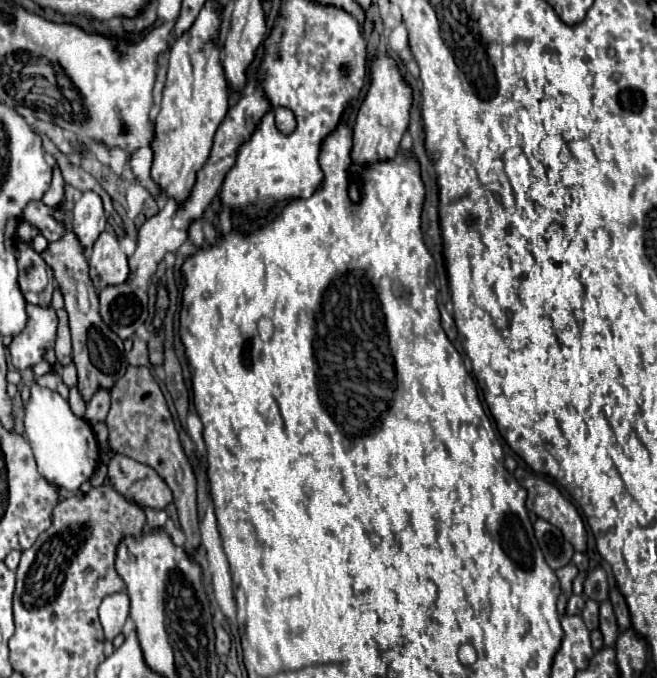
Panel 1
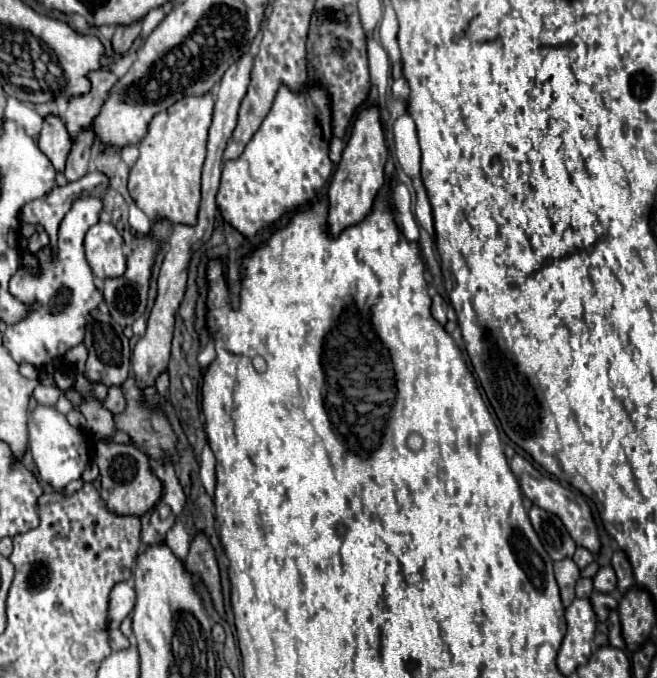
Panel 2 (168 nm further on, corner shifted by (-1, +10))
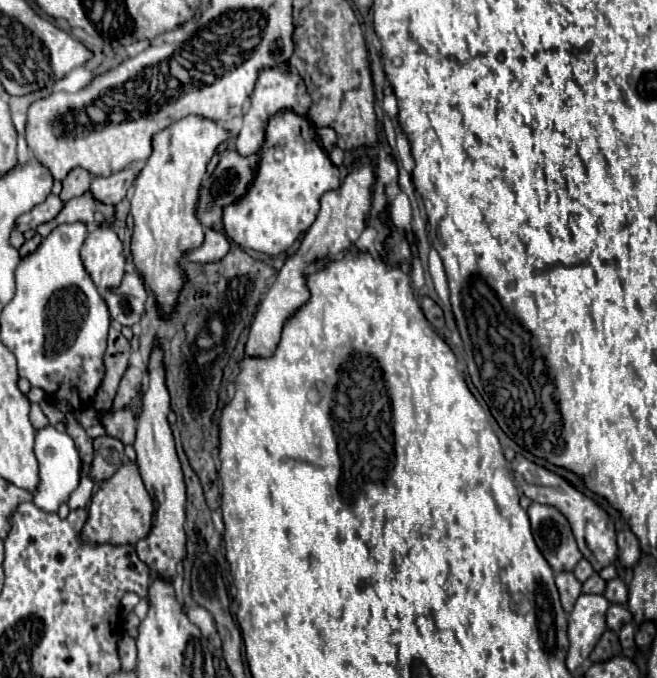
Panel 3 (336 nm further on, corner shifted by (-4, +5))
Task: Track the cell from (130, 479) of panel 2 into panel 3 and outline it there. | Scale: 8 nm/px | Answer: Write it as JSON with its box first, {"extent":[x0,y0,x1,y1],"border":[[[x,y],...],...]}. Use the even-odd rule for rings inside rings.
{"extent":[81,462,153,544],"border":[[[125,462],[109,480],[101,482],[97,494],[89,504],[89,518],[81,530],[81,540],[89,544],[137,544],[151,530],[153,520],[153,500],[147,494],[143,480],[139,476],[137,464]]]}

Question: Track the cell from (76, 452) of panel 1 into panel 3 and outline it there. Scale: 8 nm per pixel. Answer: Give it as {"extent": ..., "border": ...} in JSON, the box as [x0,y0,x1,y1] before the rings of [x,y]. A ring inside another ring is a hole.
{"extent":[33,426,81,512],"border":[[[47,426],[47,428],[39,430],[35,436],[35,456],[39,460],[41,484],[37,488],[33,502],[35,502],[35,506],[39,506],[45,512],[57,512],[59,506],[63,502],[67,502],[71,492],[79,486],[81,460],[79,460],[77,448],[73,444],[73,438],[67,432],[57,432],[53,426]]]}

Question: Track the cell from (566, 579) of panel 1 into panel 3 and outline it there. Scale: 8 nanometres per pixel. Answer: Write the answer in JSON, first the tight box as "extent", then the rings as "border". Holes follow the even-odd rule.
{"extent":[555,572,581,614],"border":[[[563,572],[563,574],[557,574],[555,576],[555,584],[557,584],[559,596],[561,596],[563,610],[569,614],[573,610],[575,600],[581,594],[581,582],[573,576],[573,572]]]}

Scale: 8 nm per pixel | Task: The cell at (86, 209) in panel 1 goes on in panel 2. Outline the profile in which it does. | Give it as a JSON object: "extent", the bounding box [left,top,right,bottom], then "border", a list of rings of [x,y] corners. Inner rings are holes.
{"extent":[4,195,102,367],"border":[[[88,195],[76,199],[72,209],[60,223],[58,255],[50,257],[50,249],[46,247],[38,253],[42,261],[40,275],[30,275],[26,269],[20,267],[18,273],[10,279],[10,293],[14,297],[24,303],[38,301],[42,305],[42,311],[30,313],[24,321],[10,325],[4,333],[4,347],[10,351],[16,363],[32,363],[36,367],[42,367],[46,363],[64,361],[64,353],[70,347],[82,343],[86,315],[94,311],[102,301],[102,293],[94,287],[92,269],[84,255],[86,231],[100,221],[100,211],[102,201],[98,197]]]}

